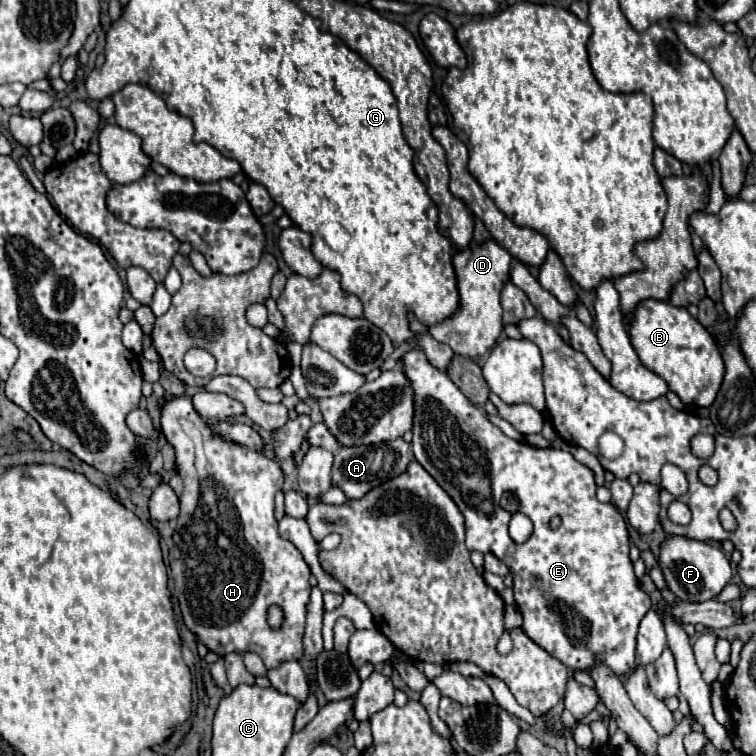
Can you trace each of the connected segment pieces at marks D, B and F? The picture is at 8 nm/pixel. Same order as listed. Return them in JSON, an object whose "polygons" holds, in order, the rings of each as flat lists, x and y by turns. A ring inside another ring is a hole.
{"polygons":[[[486,239,482,243,470,243,468,249,460,249,454,253,454,271,458,277,458,293,460,293,460,311,438,323,430,329,430,335,452,347,456,355,462,357,478,357,486,353,502,333,502,305,500,305,500,289,508,279,512,255,498,245,494,239]],[[656,299,642,301,630,325,630,339,640,361,660,375,684,405,710,407,714,403,724,377,724,361,714,337,684,307]],[[668,537,662,543,660,551,660,569,664,573,664,579,670,587,670,591,680,599,680,601,706,601,712,597,718,597,720,591,728,585,732,577,732,567,726,555,710,547,704,541,696,539,686,539,686,537]]]}

